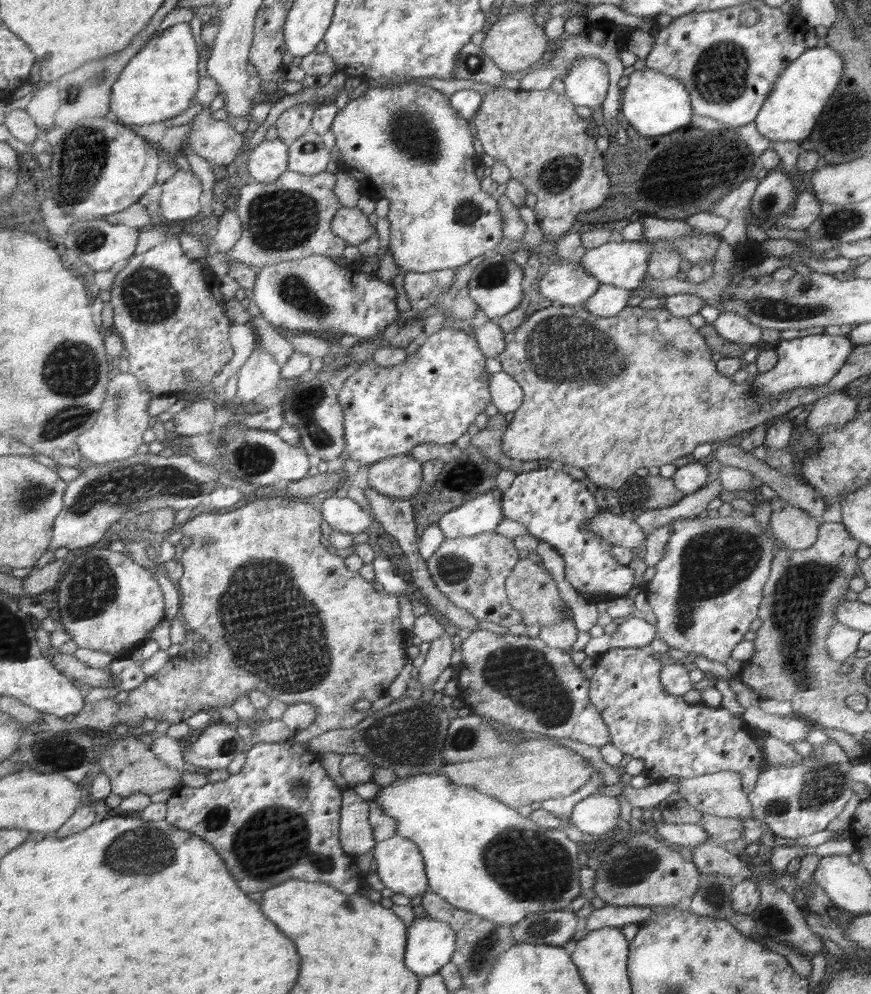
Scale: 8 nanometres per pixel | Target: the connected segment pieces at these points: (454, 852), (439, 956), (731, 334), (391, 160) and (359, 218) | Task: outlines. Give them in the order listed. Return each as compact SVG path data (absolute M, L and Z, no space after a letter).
M420 774L399 777L398 780L386 786L380 786L380 790L371 800L376 801L386 815L396 819L396 834L413 840L419 845L423 853L423 860L426 862L427 879L430 881L429 890L443 896L444 900L455 905L455 908L477 914L477 916L499 926L514 927L531 914L570 908L572 900L580 896L580 892L582 892L580 890L580 871L582 866L578 863L578 851L582 845L568 839L563 828L553 829L540 826L535 821L530 820L529 816L520 816L517 809L504 804L503 801L499 801L494 796L485 795L478 788L475 789L468 785L456 784L450 777L442 774Z
M429 917L415 919L408 931L406 966L419 978L437 975L440 968L446 966L454 958L455 950L458 947L458 938L447 923Z
M720 313L711 325L721 337L747 347L761 340L762 328L750 323L738 313Z
M410 82L388 85L385 88L381 86L371 87L368 92L356 98L356 100L350 99L342 109L339 109L339 114L336 115L332 123L331 130L334 132L334 138L336 138L334 148L338 148L338 154L340 154L340 161L337 162L339 170L347 172L348 176L361 184L361 194L363 196L368 196L376 201L381 198L390 200L387 214L388 222L390 222L390 254L392 254L392 258L394 258L399 270L424 273L442 271L443 269L456 269L470 262L476 256L494 253L494 248L504 237L503 214L496 195L482 192L481 181L476 178L474 172L477 155L474 154L474 148L472 148L472 132L468 128L466 119L464 117L456 118L456 116L458 116L458 113L452 108L451 103L446 100L446 96L442 92Z
M342 207L332 219L331 228L336 236L354 246L362 244L377 232L376 226L369 222L369 217L357 207Z

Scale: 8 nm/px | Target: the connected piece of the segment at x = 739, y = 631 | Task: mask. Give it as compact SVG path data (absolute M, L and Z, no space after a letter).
M735 511L729 516L719 516L718 514L704 514L702 517L694 519L678 518L676 521L670 524L670 536L668 539L668 550L663 554L663 557L658 562L656 568L656 575L650 582L646 583L644 590L646 591L646 598L648 604L651 606L652 612L656 616L656 628L657 638L660 638L670 647L674 647L684 652L695 652L700 657L708 658L708 660L714 660L714 662L725 662L730 658L732 650L744 640L744 632L750 630L750 624L759 617L759 606L762 602L762 592L764 584L768 580L768 574L770 574L770 560L774 558L772 556L772 546L774 542L772 540L766 540L770 533L764 529L760 522L756 521L754 516L746 515L743 512Z

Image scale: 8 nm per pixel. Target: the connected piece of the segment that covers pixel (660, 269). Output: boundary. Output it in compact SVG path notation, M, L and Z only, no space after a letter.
M658 240L654 244L655 251L651 254L647 268L648 276L654 280L666 280L682 275L680 270L682 258L678 256L678 252L674 252L674 246L666 243L665 240Z

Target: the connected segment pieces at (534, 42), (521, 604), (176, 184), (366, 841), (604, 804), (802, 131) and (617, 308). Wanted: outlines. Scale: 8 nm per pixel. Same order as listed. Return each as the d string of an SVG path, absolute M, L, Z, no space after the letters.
M517 8L513 13L506 15L502 20L496 22L485 34L481 49L490 57L496 66L502 71L518 75L528 71L528 66L542 58L546 52L548 38L544 34L544 28L536 26L534 18L530 14L524 14L524 9Z
M535 557L519 560L518 566L511 572L510 577L506 581L506 590L510 598L511 604L520 612L523 617L523 623L526 626L540 625L552 626L568 620L568 616L562 617L560 607L564 606L566 610L566 602L558 593L558 584L553 580L553 576L538 562Z
M180 169L162 185L162 189L161 216L168 220L184 220L202 212L204 184L191 170Z
M346 787L342 814L340 828L344 849L356 856L372 851L377 842L369 823L369 801Z
M594 792L572 808L570 820L582 832L598 836L610 834L620 822L618 797Z
M824 44L806 49L796 60L792 68L788 68L786 76L776 84L776 92L772 92L772 100L764 104L764 112L759 112L754 123L757 131L770 141L790 141L802 143L812 134L826 102L841 84L844 74L843 57Z
M600 284L599 290L587 300L583 308L598 316L613 317L619 315L631 299L630 289Z

